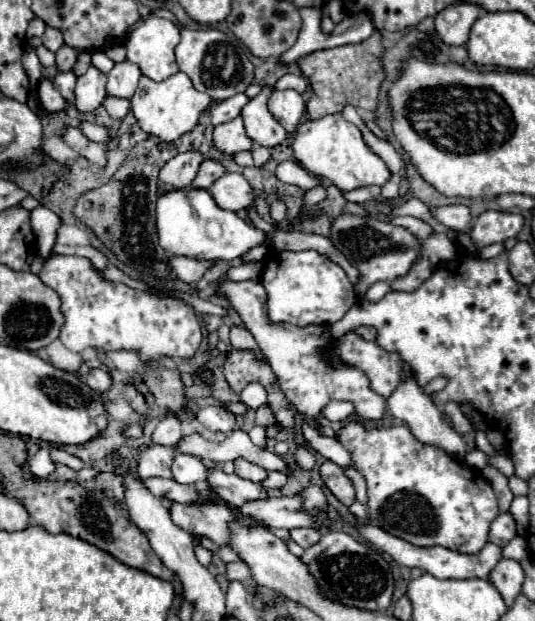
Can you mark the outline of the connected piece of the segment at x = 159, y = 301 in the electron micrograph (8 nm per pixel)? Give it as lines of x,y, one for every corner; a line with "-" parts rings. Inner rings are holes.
51,256
43,270
39,272
39,278
45,286
53,288
59,294
61,300
61,314
65,318
61,326
59,340
73,352
81,352
83,348
103,348
103,350
139,350
143,362
161,362
163,358
191,358
195,350
201,344
201,324
191,306
187,306
183,300
175,298
161,298
153,296
145,290
133,290
125,284
113,286
111,282
103,280
97,270
91,268
87,258
77,256

